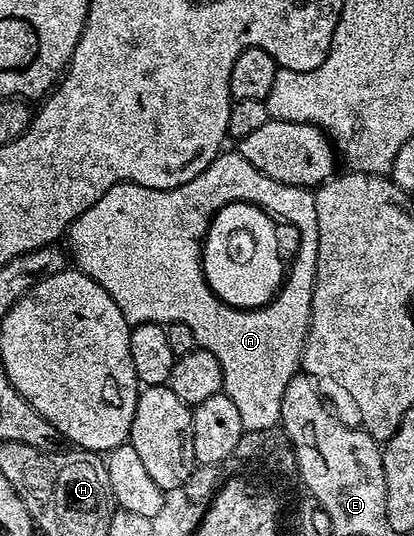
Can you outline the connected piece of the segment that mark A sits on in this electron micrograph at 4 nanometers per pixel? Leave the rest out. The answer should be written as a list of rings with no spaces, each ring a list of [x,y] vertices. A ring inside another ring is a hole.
[[[225,150],[216,156],[208,168],[202,173],[198,173],[198,177],[194,177],[194,181],[186,181],[186,185],[178,185],[174,189],[146,189],[142,185],[134,185],[133,183],[119,183],[110,188],[106,193],[102,193],[102,197],[98,197],[98,201],[94,201],[94,205],[90,205],[90,209],[86,209],[86,213],[82,213],[78,219],[72,222],[71,227],[66,232],[67,246],[70,248],[70,259],[73,264],[81,271],[83,275],[88,275],[94,281],[98,281],[98,285],[102,285],[102,289],[106,289],[106,293],[110,293],[110,297],[114,297],[114,305],[118,305],[118,309],[122,309],[122,317],[126,317],[126,321],[130,325],[138,323],[158,323],[167,325],[169,323],[181,323],[182,325],[190,325],[190,333],[194,333],[197,348],[214,353],[214,357],[218,359],[218,365],[222,365],[222,381],[224,382],[223,394],[230,397],[230,401],[234,401],[234,405],[238,405],[238,414],[242,416],[242,425],[245,431],[268,431],[270,428],[277,426],[280,422],[280,410],[282,409],[282,393],[286,393],[286,385],[290,385],[290,381],[298,374],[302,367],[302,356],[304,353],[304,341],[308,337],[308,322],[312,316],[312,290],[314,289],[314,281],[316,280],[316,258],[318,257],[318,213],[316,212],[316,196],[307,187],[295,187],[294,185],[282,185],[278,181],[274,181],[270,177],[266,177],[266,173],[258,173],[258,169],[254,169],[254,165],[250,165],[250,161],[246,161],[246,157],[242,157],[239,150]],[[232,199],[252,199],[252,201],[268,201],[268,205],[272,207],[284,207],[284,213],[288,213],[290,207],[290,215],[292,219],[298,221],[302,233],[304,233],[304,249],[296,251],[296,267],[292,269],[290,277],[284,279],[292,279],[290,287],[284,291],[284,295],[266,311],[260,313],[250,313],[242,311],[240,307],[232,307],[226,301],[220,299],[220,295],[210,287],[210,279],[206,273],[206,251],[196,249],[198,239],[204,231],[204,225],[208,221],[208,217],[224,203],[232,201]]]

